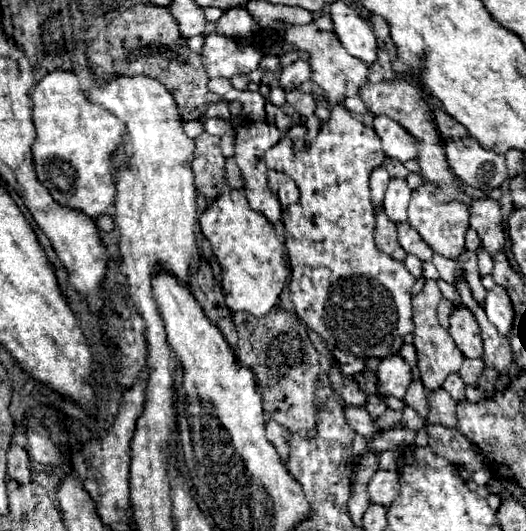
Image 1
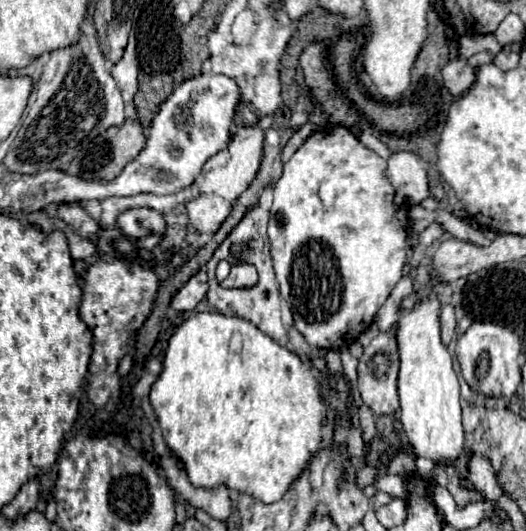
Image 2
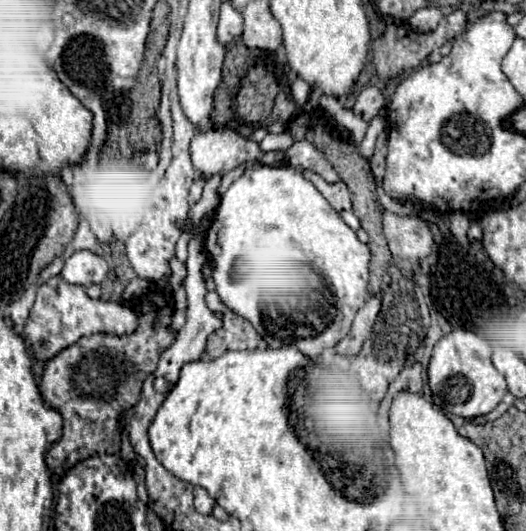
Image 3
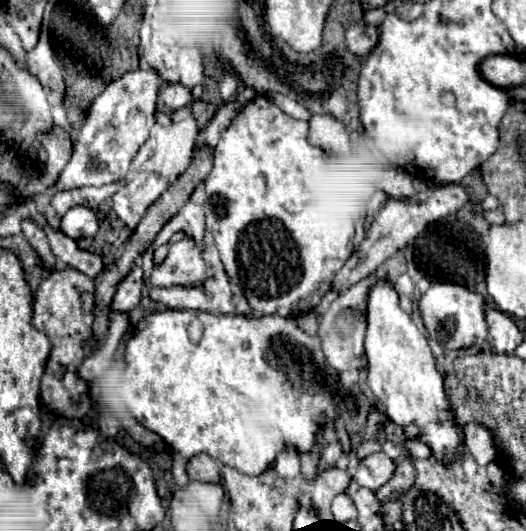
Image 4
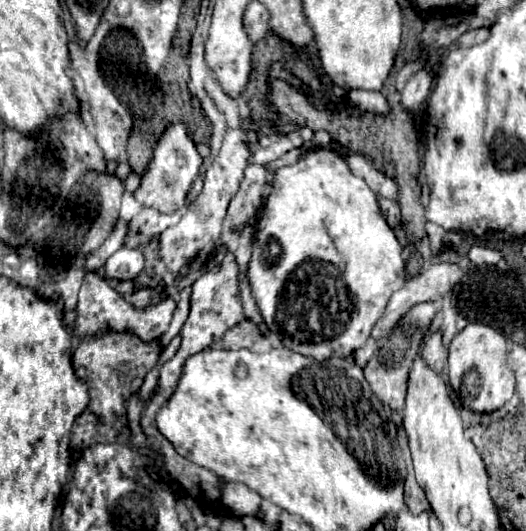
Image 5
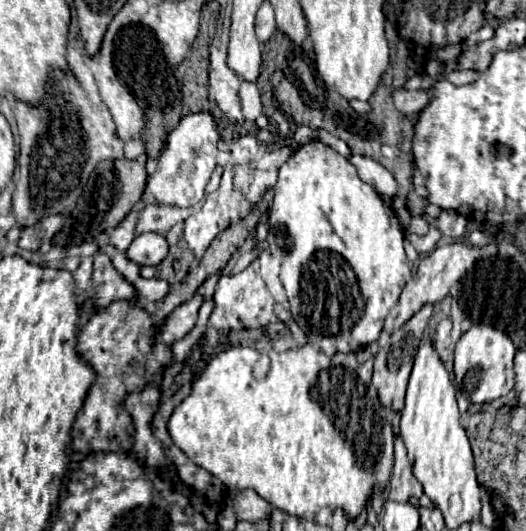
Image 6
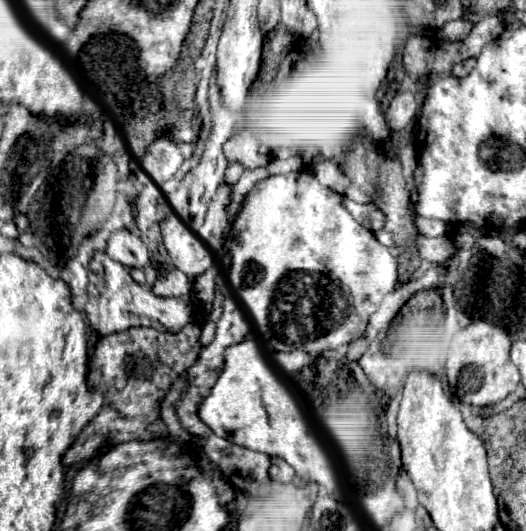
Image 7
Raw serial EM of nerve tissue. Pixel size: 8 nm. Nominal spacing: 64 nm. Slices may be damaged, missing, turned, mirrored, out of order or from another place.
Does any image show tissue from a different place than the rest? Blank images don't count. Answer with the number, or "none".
1

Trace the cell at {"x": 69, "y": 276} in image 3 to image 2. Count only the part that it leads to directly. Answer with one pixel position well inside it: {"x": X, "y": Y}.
{"x": 142, "y": 221}

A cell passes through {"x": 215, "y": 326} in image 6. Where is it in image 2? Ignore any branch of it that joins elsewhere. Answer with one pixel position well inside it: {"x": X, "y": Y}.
{"x": 244, "y": 276}

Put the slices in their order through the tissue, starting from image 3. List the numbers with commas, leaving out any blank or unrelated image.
3, 7, 5, 6, 4, 2

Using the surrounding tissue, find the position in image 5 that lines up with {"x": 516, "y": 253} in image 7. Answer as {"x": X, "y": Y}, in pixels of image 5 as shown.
{"x": 513, "y": 258}

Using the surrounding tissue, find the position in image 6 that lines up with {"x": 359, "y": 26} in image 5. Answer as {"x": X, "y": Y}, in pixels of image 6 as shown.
{"x": 348, "y": 41}

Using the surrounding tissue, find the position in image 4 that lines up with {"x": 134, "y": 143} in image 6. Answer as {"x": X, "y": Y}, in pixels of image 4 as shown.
{"x": 60, "y": 119}

